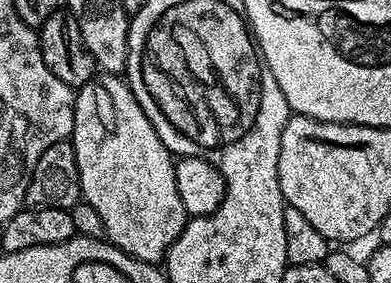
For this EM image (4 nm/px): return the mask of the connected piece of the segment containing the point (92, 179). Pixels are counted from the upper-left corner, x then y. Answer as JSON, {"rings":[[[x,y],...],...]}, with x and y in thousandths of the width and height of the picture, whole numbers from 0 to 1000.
{"rings":[[[246,261],[225,297],[215,297],[210,311],[192,325],[187,459],[182,463],[176,502],[197,544],[197,615],[202,618],[202,654],[212,675],[210,703],[228,728],[238,728],[238,742],[248,742],[248,756],[258,756],[258,784],[269,784],[274,845],[286,862],[297,862],[320,898],[330,898],[361,926],[399,940],[414,936],[425,922],[427,890],[442,869],[442,855],[453,855],[453,841],[465,827],[483,767],[473,728],[463,728],[463,686],[453,686],[453,629],[448,625],[448,565],[442,562],[442,544],[417,512],[412,488],[402,488],[402,459],[391,459],[391,445],[381,431],[371,389],[361,389],[350,346],[335,329],[335,311],[312,265]]]}

